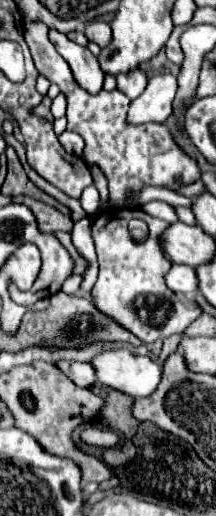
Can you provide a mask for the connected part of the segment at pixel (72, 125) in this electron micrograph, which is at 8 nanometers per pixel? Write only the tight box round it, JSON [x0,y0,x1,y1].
[23,22,199,206]

